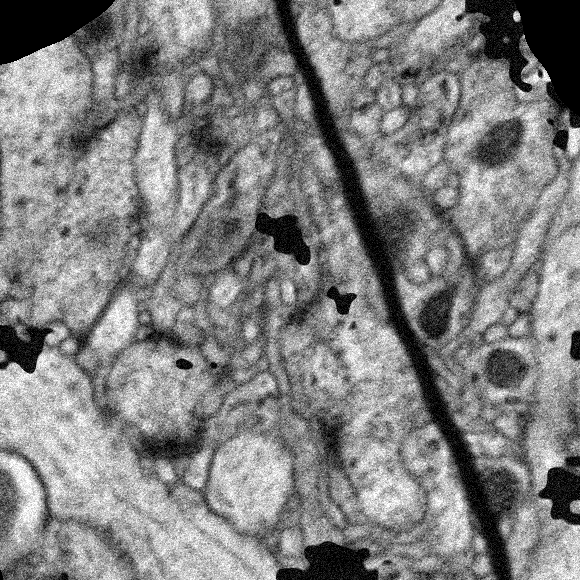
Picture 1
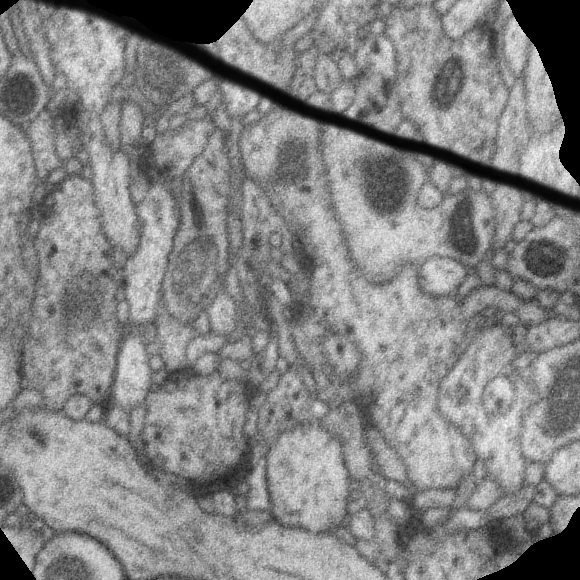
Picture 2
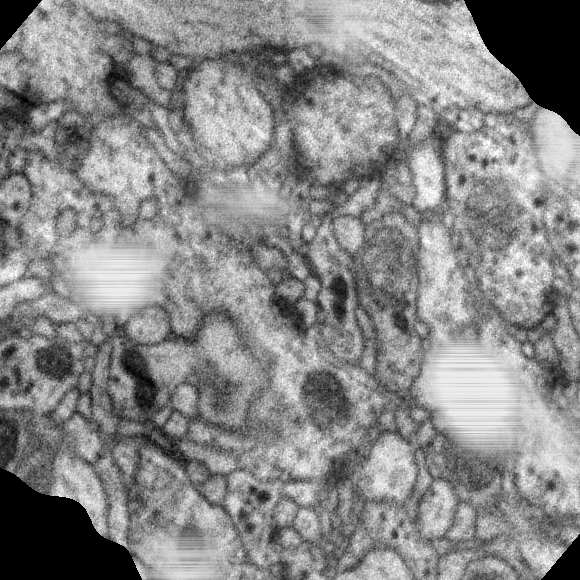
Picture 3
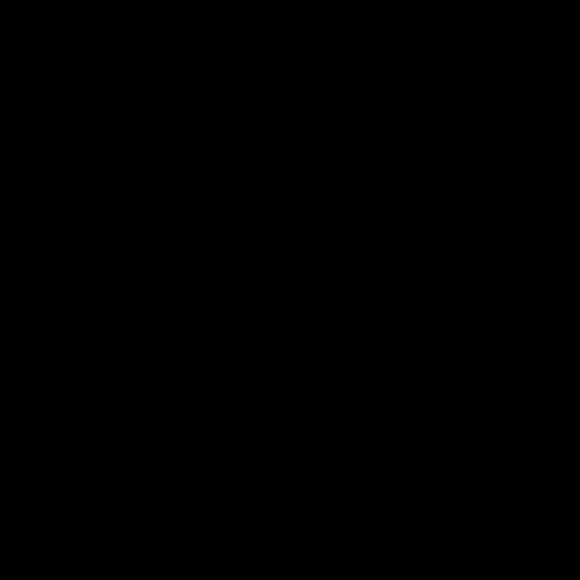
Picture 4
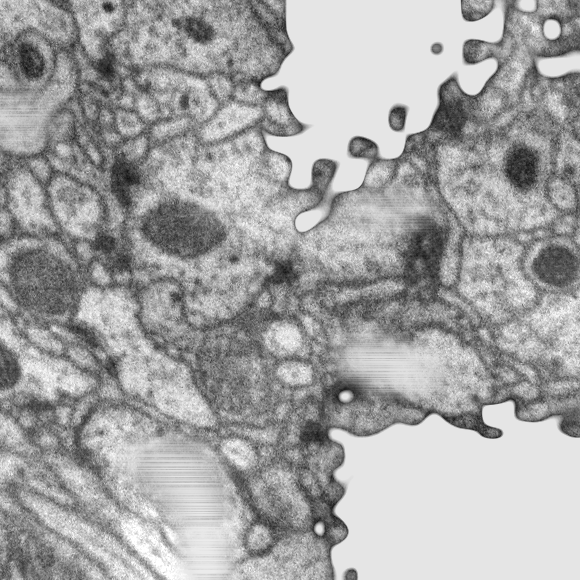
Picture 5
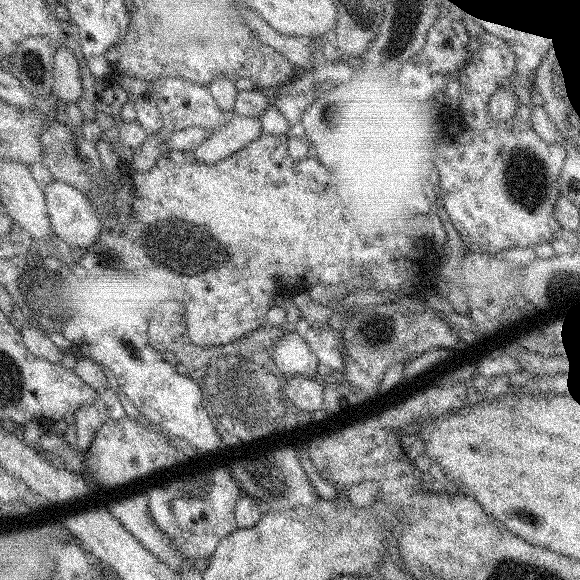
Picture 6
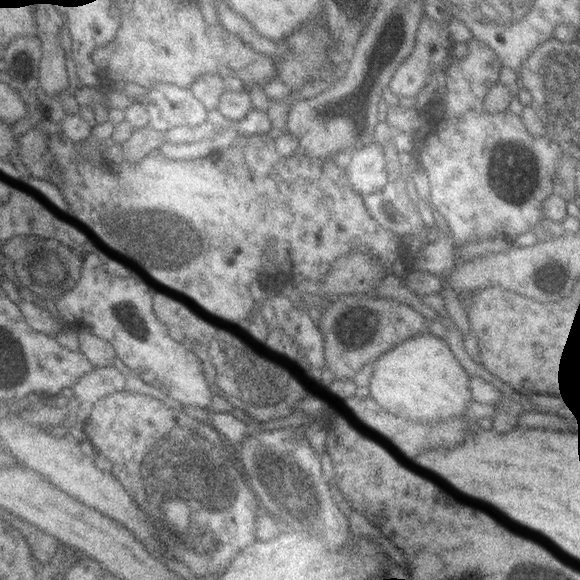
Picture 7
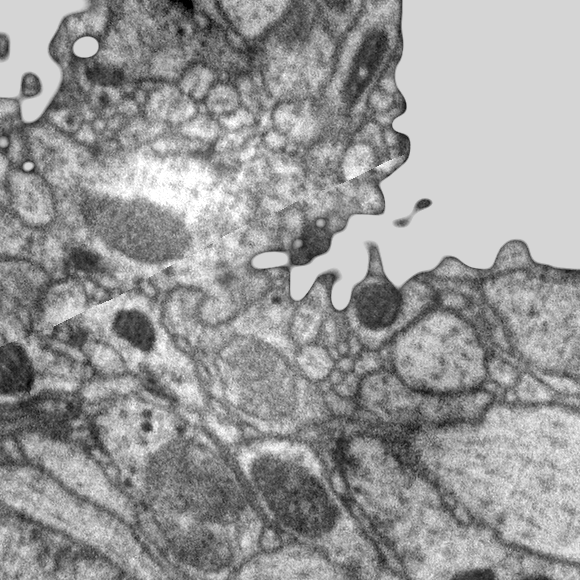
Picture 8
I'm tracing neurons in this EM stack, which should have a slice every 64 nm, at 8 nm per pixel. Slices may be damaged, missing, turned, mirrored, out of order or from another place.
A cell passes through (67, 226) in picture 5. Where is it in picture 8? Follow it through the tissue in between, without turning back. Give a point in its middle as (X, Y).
(33, 201)

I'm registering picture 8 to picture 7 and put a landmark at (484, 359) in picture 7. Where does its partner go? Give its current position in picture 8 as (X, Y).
(507, 339)

